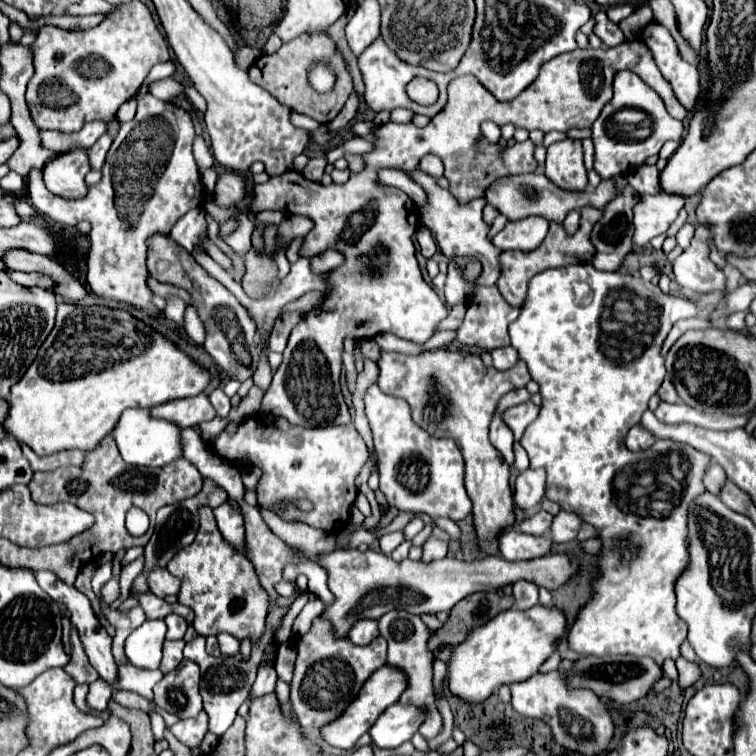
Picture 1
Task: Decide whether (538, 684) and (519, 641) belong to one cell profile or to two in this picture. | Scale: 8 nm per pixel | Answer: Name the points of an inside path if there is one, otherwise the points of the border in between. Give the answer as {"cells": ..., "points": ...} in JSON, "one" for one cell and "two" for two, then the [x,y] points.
{"cells":"two","points":[[509,685],[513,684],[514,682],[525,682],[526,680],[529,680],[532,676],[534,676],[534,674],[537,674],[539,672]]}

